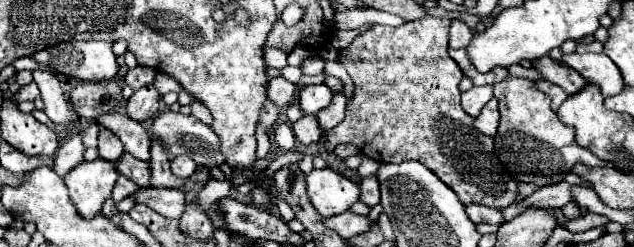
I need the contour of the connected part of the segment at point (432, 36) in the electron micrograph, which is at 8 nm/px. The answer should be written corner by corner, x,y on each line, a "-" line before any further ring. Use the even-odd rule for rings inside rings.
423,17
401,27
373,25
345,51
341,51
339,61
347,67
351,79
355,81
355,97
347,103
345,119
327,133
325,151
333,153
337,145
351,143
363,155
379,163
403,163
409,159
421,161
457,193
463,205
487,205
503,209
515,201
519,183
501,167
497,155
493,153
493,139
479,133
473,127
473,119
465,115
459,105
461,91
457,85
463,79
463,73
449,57
450,24
451,19

